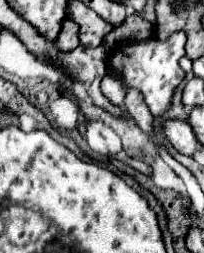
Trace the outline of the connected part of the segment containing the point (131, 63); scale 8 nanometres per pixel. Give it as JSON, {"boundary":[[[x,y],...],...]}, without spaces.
{"boundary":[[[174,32],[174,36],[170,36],[168,40],[146,38],[140,42],[130,42],[130,44],[118,46],[118,48],[114,48],[114,52],[108,58],[108,70],[112,74],[116,74],[126,86],[140,90],[150,112],[154,116],[162,116],[172,104],[174,90],[180,86],[180,82],[186,76],[178,64],[178,60],[184,56],[184,44],[186,44],[186,34]]]}

